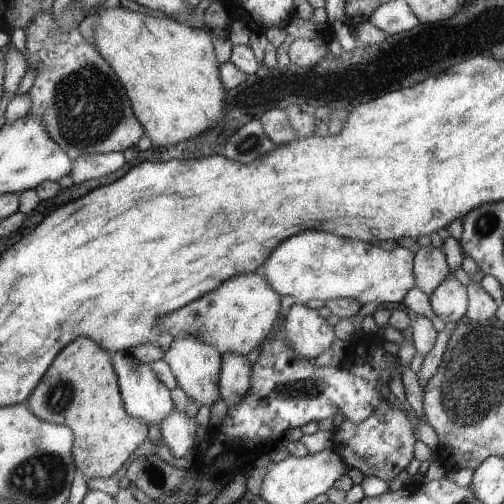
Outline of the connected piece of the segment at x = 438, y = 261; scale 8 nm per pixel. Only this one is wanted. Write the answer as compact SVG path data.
M420 247L415 253L413 270L416 272L416 288L430 296L450 272L446 256L440 247Z

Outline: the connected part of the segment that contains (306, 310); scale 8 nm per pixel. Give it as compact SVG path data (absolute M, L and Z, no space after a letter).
M305 303L293 304L285 313L286 342L298 358L315 360L332 346L334 328L320 316L318 310Z

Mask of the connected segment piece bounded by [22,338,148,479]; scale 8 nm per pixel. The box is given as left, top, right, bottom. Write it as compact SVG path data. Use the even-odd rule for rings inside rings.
M76 338L58 354L58 362L46 374L46 382L33 390L26 398L27 403L22 404L44 422L73 430L73 459L80 475L86 479L115 475L148 436L148 424L124 410L118 378L108 353L90 338Z

